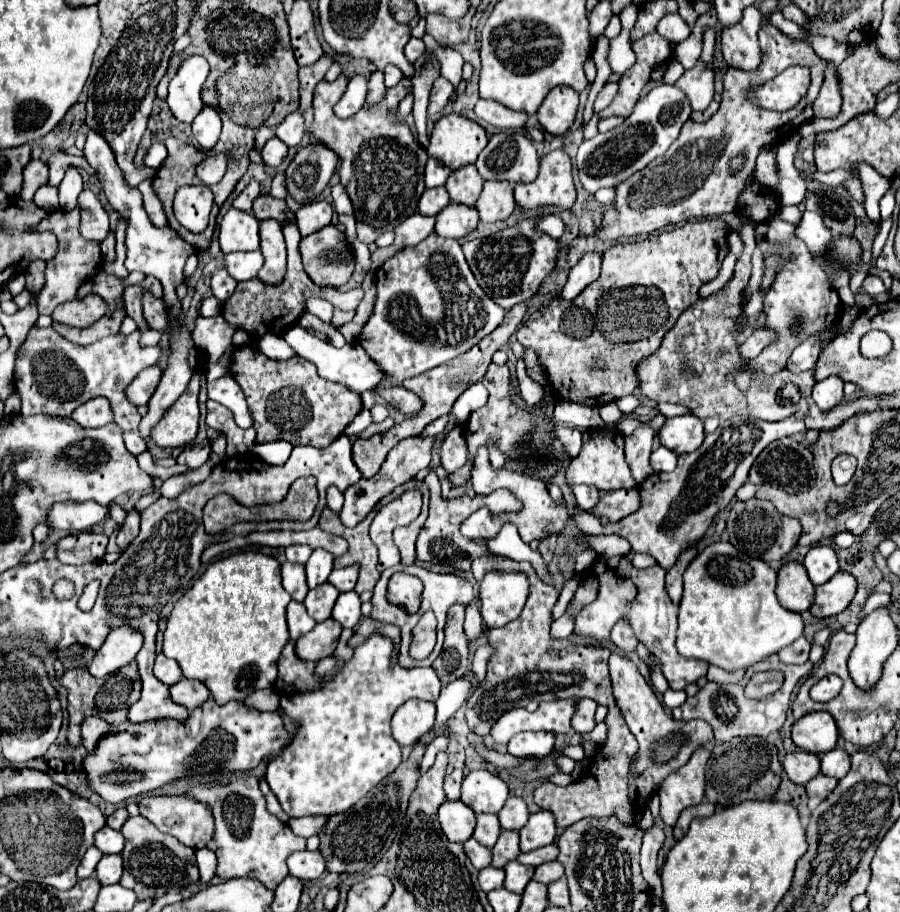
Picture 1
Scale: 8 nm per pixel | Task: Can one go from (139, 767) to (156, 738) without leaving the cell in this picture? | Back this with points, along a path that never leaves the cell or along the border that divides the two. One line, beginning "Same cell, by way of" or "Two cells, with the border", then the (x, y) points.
Same cell, by way of (149, 764)

